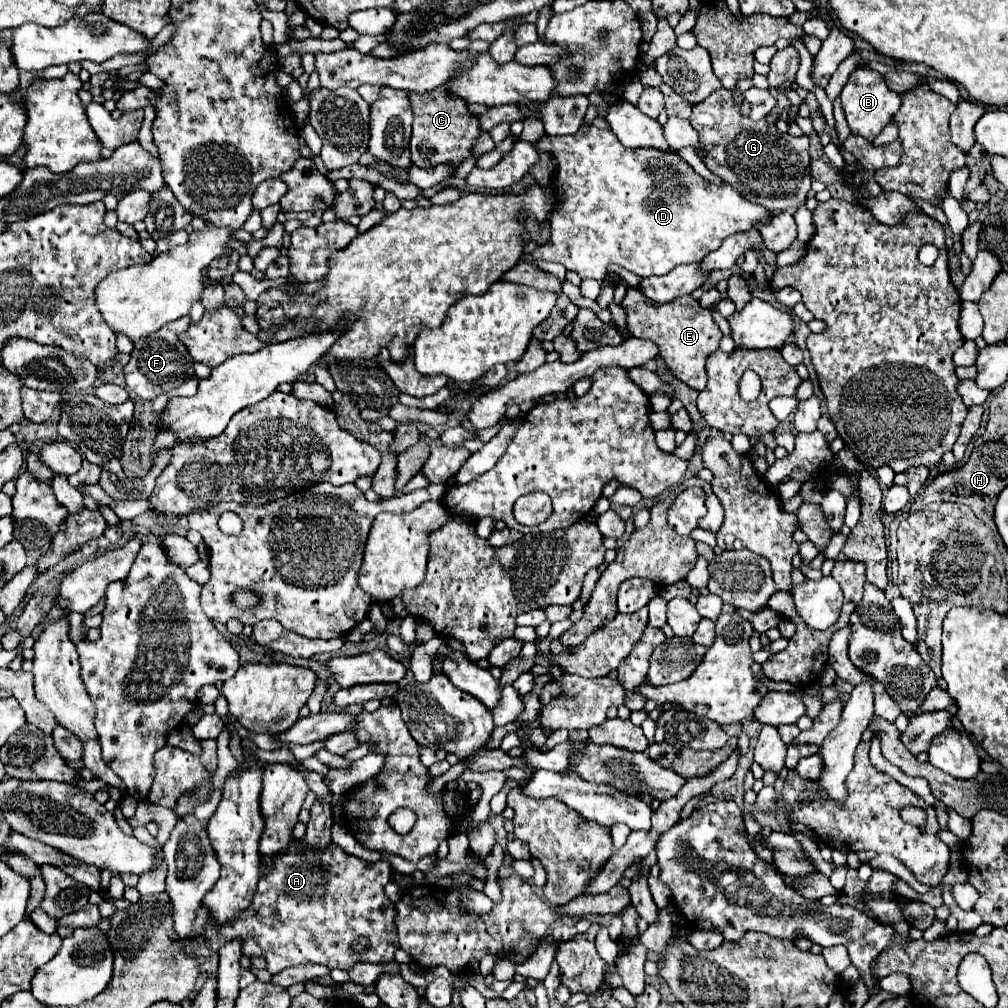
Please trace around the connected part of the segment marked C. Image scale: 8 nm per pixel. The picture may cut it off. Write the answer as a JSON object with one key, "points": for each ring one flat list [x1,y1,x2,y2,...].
{"points":[[447,83,435,87,435,91,411,93,413,105,413,135,411,135,411,163,417,167,429,167,439,163,459,165,469,157,471,141,481,133,479,119,469,113,467,103,447,91]]}

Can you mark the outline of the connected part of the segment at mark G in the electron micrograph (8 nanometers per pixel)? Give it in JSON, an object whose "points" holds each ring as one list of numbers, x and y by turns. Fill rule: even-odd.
{"points":[[751,79,737,83,733,91,721,87,693,107,691,125,699,131,699,143,703,147,701,161,721,177,725,183,735,187,751,203,759,203,769,211,797,209,805,203,807,191,811,189,811,157,809,157,809,137,791,137,789,133,779,133,767,117,753,121,741,113,741,105,735,103,733,93,751,87]]}

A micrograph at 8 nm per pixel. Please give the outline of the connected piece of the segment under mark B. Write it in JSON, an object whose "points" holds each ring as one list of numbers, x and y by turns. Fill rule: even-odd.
{"points":[[857,67,849,75,849,81,845,83,841,91,841,101,843,101,843,111,845,111,851,133,861,135,867,141,873,141,901,107,901,95,895,91,889,91,883,75,869,67]]}

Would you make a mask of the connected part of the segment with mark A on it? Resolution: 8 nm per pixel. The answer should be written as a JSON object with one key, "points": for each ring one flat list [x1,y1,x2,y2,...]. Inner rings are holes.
{"points":[[293,841,283,855,275,855,271,865,261,867,261,885,253,897,253,903,239,919,231,919,227,927,205,927,203,939,211,951,219,951,223,943,231,943,231,939,243,939,243,955,245,957,265,957,267,971,279,973,291,965,301,963,319,963,329,969,349,971,359,961,369,963,389,963,393,961,393,953,399,949,399,937,395,935,395,905,385,895,385,885,391,879,391,865,385,861,369,863,359,857,345,853,339,845,329,843,323,851,311,851,311,847],[365,937,369,939,369,947,363,953,353,949,353,941]]}

